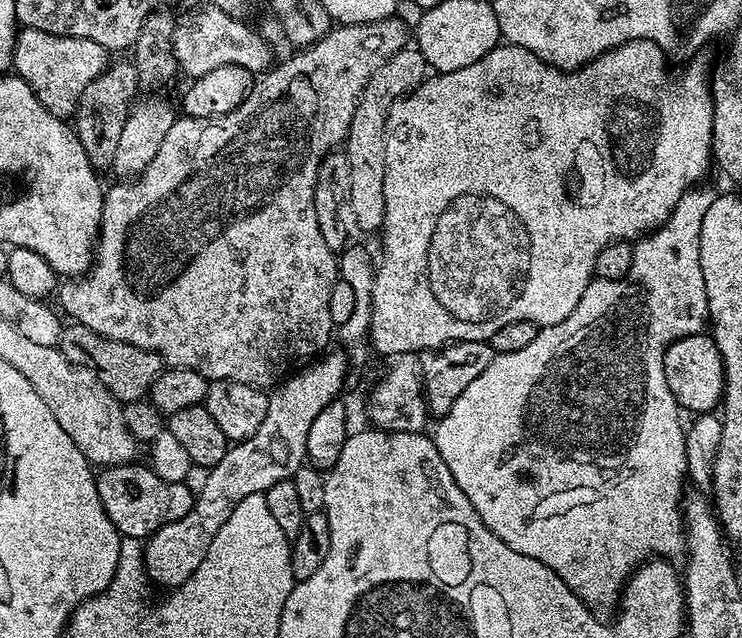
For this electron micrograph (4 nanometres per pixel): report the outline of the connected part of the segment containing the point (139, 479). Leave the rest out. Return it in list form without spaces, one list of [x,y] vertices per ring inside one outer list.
[[[140,462],[131,464],[113,464],[103,469],[104,473],[96,476],[96,489],[98,498],[106,510],[112,525],[119,530],[121,537],[124,538],[147,538],[153,536],[162,526],[170,522],[178,522],[178,518],[186,518],[186,514],[192,512],[194,503],[193,489],[188,489],[187,483],[166,482],[158,478],[158,474],[152,471],[151,467],[140,465]]]

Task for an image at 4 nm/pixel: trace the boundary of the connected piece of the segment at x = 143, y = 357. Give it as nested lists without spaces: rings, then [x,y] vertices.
[[[75,322],[69,323],[67,327],[72,331],[72,352],[68,359],[85,366],[91,365],[96,377],[112,391],[121,405],[145,399],[151,393],[155,380],[165,371],[166,365],[156,352],[147,352],[138,346],[99,336]]]

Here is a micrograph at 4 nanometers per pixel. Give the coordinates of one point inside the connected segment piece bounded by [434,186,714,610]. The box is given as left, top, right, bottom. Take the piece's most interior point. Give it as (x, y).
(571, 450)

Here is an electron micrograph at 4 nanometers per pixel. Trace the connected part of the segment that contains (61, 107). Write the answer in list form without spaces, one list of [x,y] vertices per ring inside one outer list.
[[[21,27],[16,33],[16,45],[12,48],[12,68],[30,86],[38,102],[50,114],[68,118],[75,113],[76,103],[98,74],[110,63],[109,49],[90,42],[90,38],[55,36],[37,28]]]

